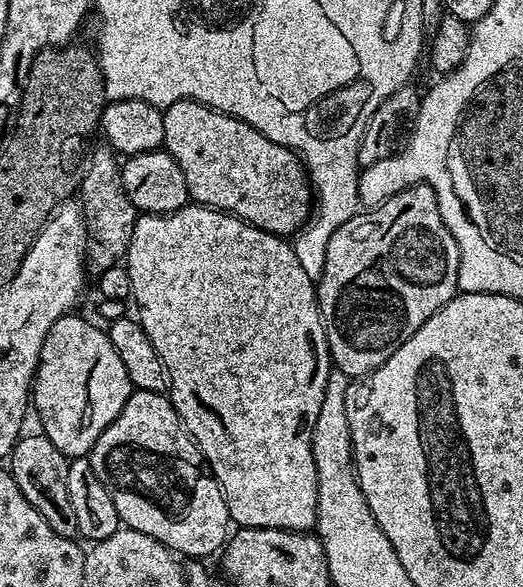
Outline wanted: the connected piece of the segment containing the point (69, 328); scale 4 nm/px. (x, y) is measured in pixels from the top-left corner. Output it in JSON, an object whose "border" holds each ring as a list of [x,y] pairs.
{"border":[[[69,313],[63,319],[59,319],[50,329],[50,333],[46,337],[46,341],[42,345],[42,353],[40,354],[40,363],[36,366],[36,377],[30,392],[30,403],[40,414],[40,423],[42,426],[42,434],[59,449],[63,455],[69,457],[84,457],[91,452],[92,446],[98,441],[98,437],[108,426],[114,421],[114,417],[118,417],[118,413],[122,409],[122,405],[126,405],[126,401],[133,393],[132,382],[126,373],[126,365],[122,365],[122,357],[118,357],[118,353],[114,353],[114,345],[110,345],[107,330],[95,327],[92,323],[87,323],[84,319],[79,319],[76,313]]]}

